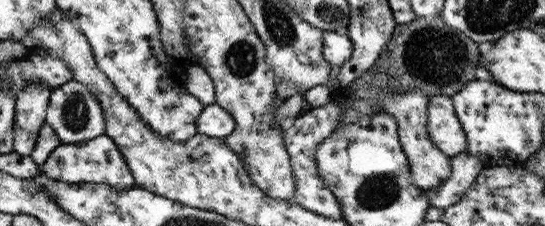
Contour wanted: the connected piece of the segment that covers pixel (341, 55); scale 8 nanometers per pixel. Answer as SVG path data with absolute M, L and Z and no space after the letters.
M323 31L323 41L323 59L331 64L329 80L325 85L333 87L340 67L353 56L353 41L346 35L327 31Z

